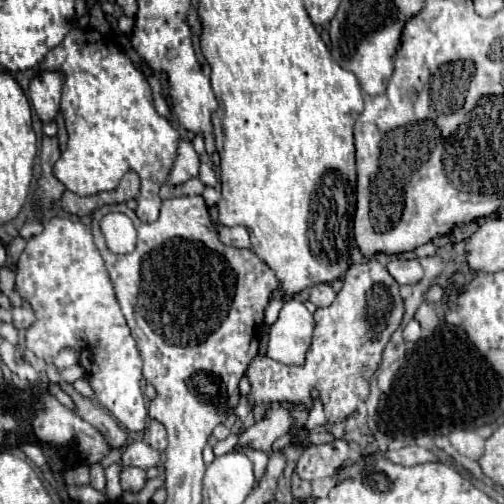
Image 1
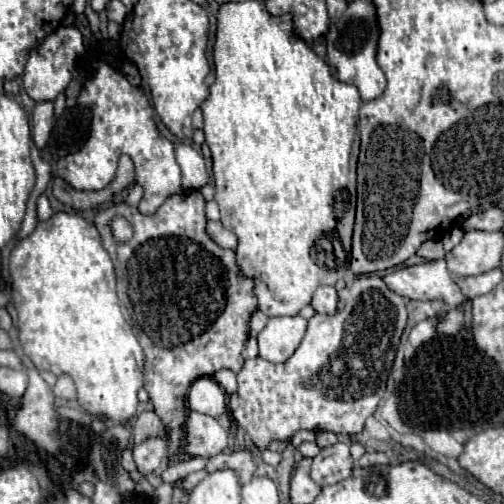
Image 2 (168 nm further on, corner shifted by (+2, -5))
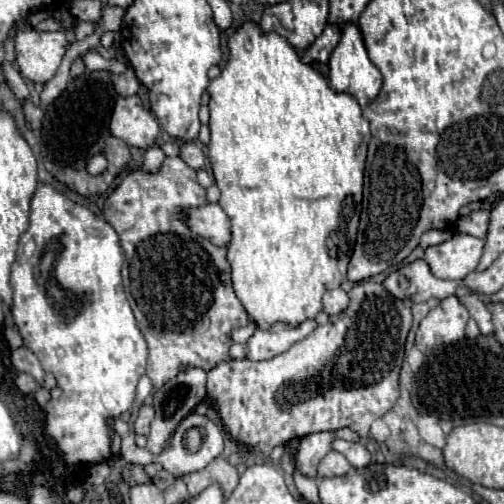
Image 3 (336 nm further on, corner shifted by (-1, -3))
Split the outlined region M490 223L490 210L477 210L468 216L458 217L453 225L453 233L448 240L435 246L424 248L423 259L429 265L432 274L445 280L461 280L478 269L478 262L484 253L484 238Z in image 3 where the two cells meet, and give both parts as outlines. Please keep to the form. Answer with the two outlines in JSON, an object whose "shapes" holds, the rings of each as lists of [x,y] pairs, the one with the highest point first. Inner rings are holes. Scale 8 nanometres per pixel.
{"shapes":[[[[477,210],[471,212],[468,216],[458,217],[453,225],[453,232],[460,234],[469,234],[475,238],[484,239],[488,232],[490,223],[490,210]]],[[[452,233],[451,237],[441,244],[424,248],[423,259],[429,265],[432,274],[445,280],[461,280],[478,269],[478,262],[484,253],[484,239],[469,236],[469,234]]]]}

